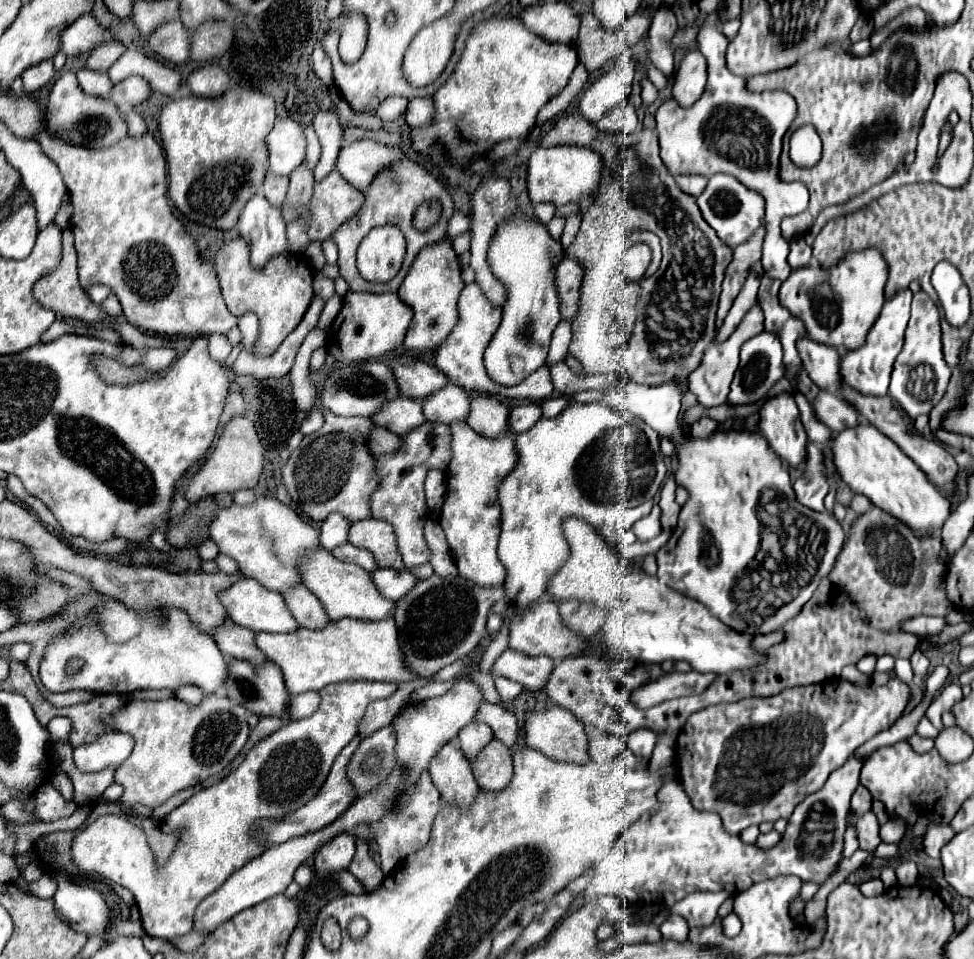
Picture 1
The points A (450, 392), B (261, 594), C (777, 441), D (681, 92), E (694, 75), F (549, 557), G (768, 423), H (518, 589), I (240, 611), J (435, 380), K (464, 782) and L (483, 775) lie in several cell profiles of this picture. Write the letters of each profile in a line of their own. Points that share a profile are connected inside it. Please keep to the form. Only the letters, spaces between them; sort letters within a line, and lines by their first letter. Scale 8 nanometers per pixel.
A
B I
C G
D E
F H
J
K
L

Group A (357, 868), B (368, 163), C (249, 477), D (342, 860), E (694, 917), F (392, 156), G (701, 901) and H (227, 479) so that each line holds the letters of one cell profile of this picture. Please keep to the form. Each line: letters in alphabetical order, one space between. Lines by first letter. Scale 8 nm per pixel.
A
B F
C H
D
E G

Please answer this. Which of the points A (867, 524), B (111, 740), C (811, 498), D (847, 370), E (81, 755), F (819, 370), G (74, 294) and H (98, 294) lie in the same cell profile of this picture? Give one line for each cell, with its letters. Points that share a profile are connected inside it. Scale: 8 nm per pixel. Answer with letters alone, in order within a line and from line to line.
A
B E
C
D
F
G
H

